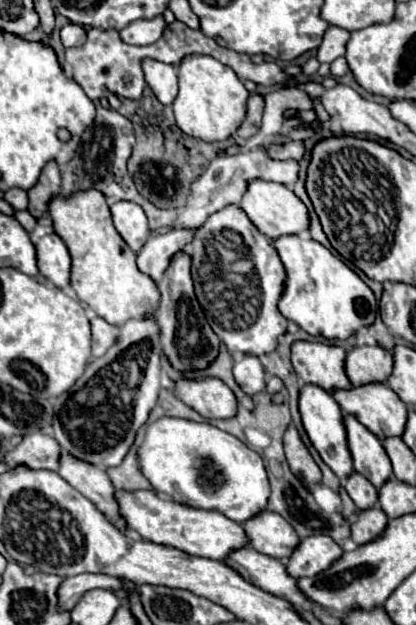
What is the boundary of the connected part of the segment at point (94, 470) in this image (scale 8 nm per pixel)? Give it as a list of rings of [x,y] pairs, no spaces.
[[[67,452],[61,454],[61,468],[59,476],[65,478],[75,490],[79,490],[87,500],[91,500],[99,512],[123,534],[129,532],[127,522],[123,522],[123,516],[119,514],[119,504],[115,502],[115,486],[109,480],[107,472],[99,466],[81,462]]]

